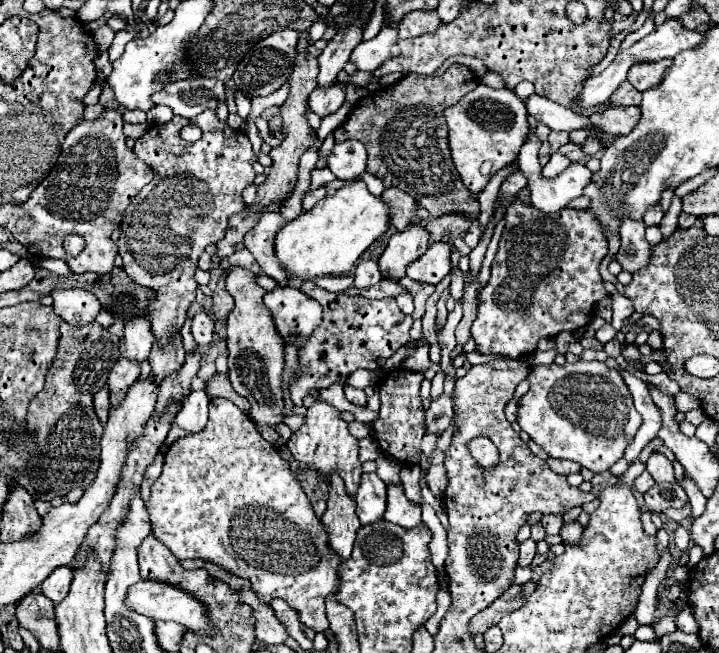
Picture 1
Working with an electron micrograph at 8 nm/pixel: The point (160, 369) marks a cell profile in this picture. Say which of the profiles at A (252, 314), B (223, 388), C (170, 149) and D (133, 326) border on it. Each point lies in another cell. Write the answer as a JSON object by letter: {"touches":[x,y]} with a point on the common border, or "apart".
{"A":"apart","B":"apart","C":{"touches":[166,345]},"D":{"touches":[151,351]}}

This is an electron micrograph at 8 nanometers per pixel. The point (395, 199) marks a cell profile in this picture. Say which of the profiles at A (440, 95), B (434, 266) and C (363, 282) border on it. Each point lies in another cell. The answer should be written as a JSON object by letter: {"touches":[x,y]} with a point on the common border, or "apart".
{"A":{"touches":[403,191]},"B":"apart","C":"apart"}

